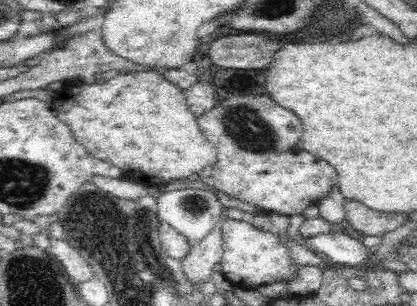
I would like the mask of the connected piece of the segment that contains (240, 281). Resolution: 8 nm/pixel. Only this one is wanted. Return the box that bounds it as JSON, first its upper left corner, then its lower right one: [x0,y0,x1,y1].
[218,216,296,289]

